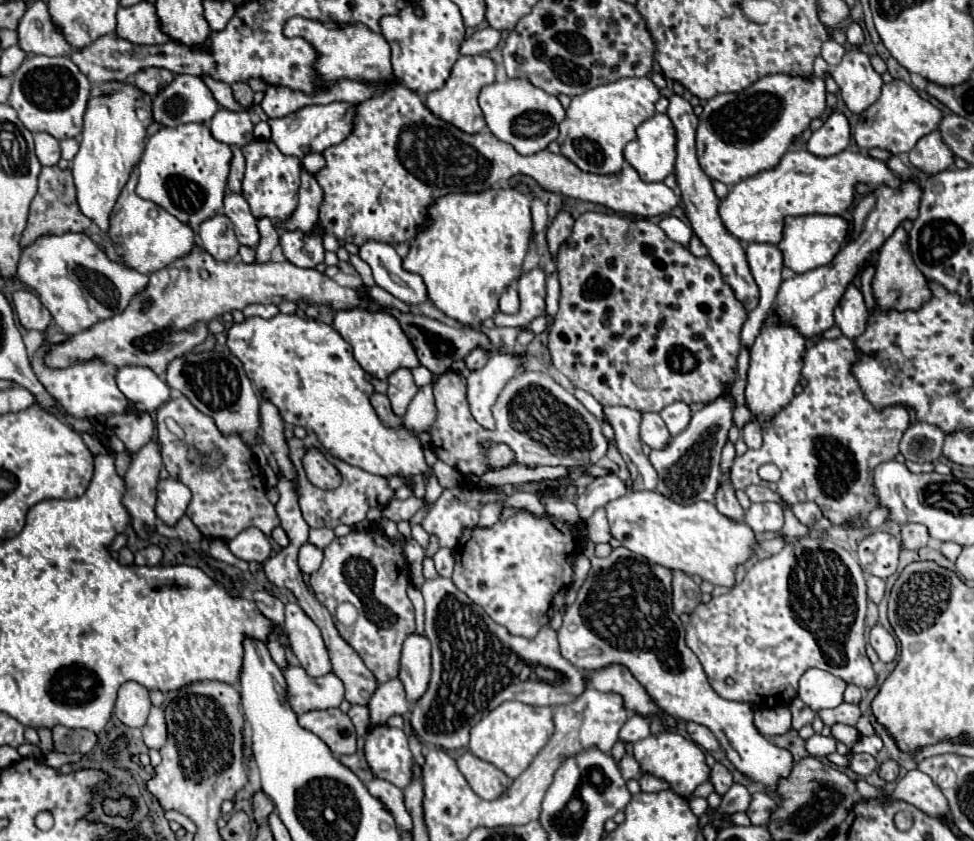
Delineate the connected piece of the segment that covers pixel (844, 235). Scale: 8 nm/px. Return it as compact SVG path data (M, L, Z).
M805 215L805 217L785 219L783 239L779 243L785 267L793 269L795 273L805 273L815 267L829 265L831 259L839 253L841 245L849 239L849 233L851 233L849 221L839 215Z

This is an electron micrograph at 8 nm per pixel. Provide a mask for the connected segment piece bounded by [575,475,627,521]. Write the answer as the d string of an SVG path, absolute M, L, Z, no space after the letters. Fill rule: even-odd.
M605 475L605 477L593 479L593 483L587 485L587 489L577 497L575 505L579 509L579 515L587 521L595 509L605 507L609 501L619 499L625 493L627 493L627 487L617 475Z

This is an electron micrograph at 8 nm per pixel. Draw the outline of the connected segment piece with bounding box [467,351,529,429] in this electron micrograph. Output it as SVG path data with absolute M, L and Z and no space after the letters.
M525 351L515 353L493 353L489 363L483 369L477 369L469 375L467 383L467 399L473 417L477 423L481 423L487 429L495 427L491 407L501 393L501 389L507 385L513 375L523 371L527 367L529 359Z

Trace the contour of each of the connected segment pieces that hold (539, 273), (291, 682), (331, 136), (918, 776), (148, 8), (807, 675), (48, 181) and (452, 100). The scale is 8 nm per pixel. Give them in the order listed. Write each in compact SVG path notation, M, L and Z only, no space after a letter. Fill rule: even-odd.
M541 267L531 269L529 273L519 277L519 299L521 309L515 315L495 313L493 321L497 327L523 327L529 325L535 317L545 311L545 271Z
M287 665L283 677L287 683L287 701L297 715L313 709L339 707L345 699L343 681L335 673L309 677L303 667Z
M329 103L329 105L307 105L301 107L285 117L267 119L271 131L273 131L273 143L279 147L281 153L293 155L297 159L303 159L307 153L321 153L325 147L331 147L333 143L341 143L345 135L349 135L349 127L353 127L353 105L351 103Z
M911 769L911 771L907 771L907 775L903 779L899 779L891 799L911 803L931 817L949 815L945 795L933 783L933 779L919 769Z
M141 1L133 7L119 7L117 35L141 45L161 45L169 41L169 35L161 31L155 5L149 1Z
M807 669L799 679L799 697L817 713L825 707L837 707L843 701L845 681L823 669Z
M57 165L53 167L43 167L39 173L39 191L33 197L31 203L31 213L25 231L21 233L19 245L21 249L35 243L43 235L63 235L63 233L85 233L93 227L93 221L85 217L77 205L77 195L75 195L75 185L73 185L73 175L71 169L59 169Z
M461 55L455 61L445 85L441 89L429 93L425 97L425 103L439 119L453 123L455 127L459 127L465 133L479 133L485 129L485 117L483 117L483 111L477 103L477 97L485 85L491 85L495 81L495 73L497 73L497 65L491 57L487 57L487 55Z

